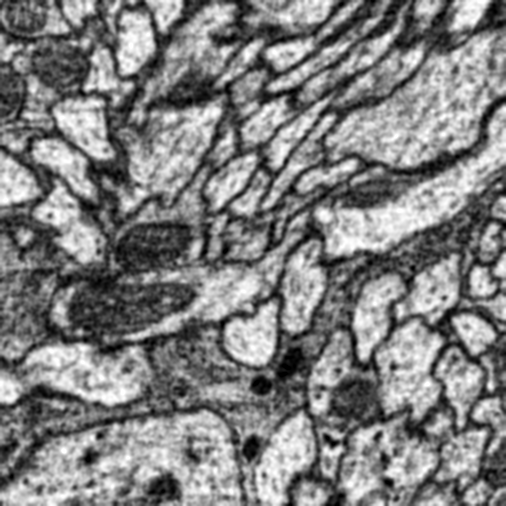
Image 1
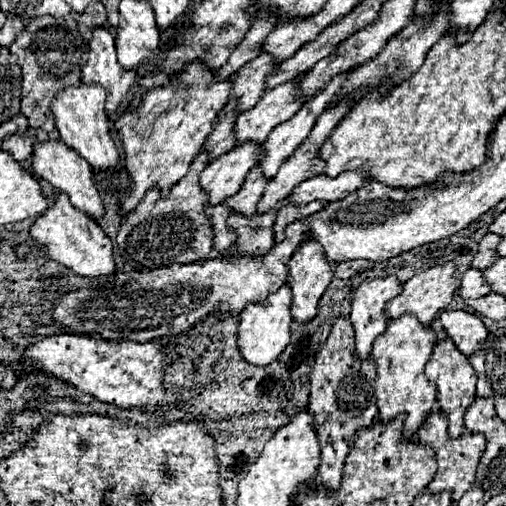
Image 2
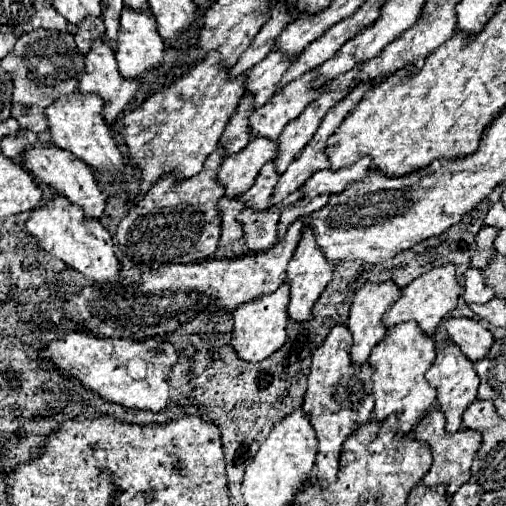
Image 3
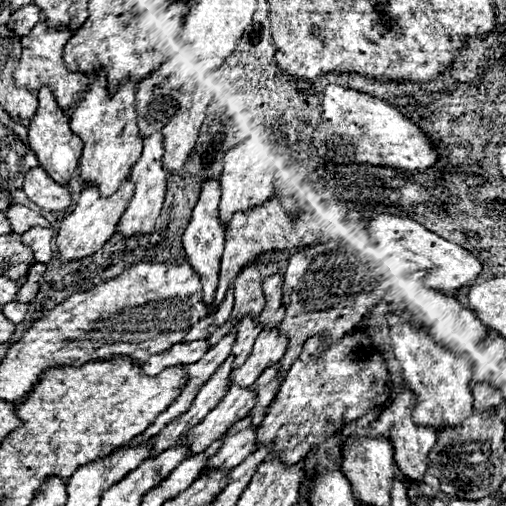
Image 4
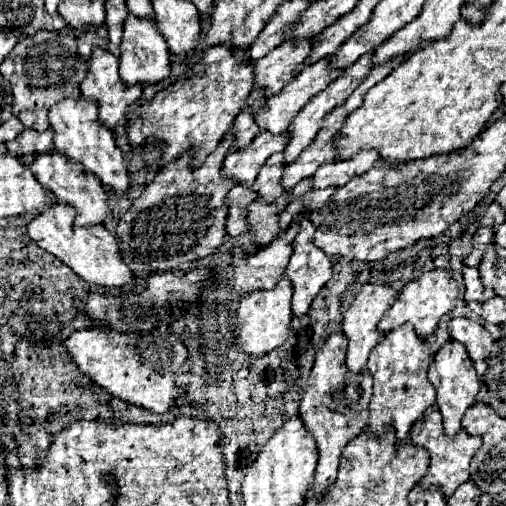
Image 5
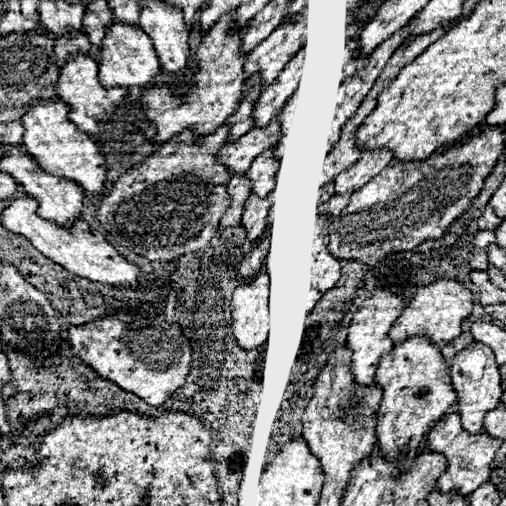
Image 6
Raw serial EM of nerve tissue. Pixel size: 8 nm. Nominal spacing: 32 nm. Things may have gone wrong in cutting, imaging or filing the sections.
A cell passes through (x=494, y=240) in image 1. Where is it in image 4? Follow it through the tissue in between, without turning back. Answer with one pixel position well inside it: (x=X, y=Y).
(x=26, y=292)

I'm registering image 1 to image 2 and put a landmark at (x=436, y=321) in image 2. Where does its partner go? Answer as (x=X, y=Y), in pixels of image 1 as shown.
(x=445, y=324)

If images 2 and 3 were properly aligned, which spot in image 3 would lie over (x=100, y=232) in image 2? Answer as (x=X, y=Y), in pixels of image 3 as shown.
(x=99, y=227)

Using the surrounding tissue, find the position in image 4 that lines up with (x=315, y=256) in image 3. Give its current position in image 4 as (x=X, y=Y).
(x=199, y=261)

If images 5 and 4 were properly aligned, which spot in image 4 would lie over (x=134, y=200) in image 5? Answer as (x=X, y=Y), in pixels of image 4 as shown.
(x=378, y=304)

